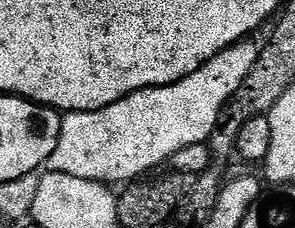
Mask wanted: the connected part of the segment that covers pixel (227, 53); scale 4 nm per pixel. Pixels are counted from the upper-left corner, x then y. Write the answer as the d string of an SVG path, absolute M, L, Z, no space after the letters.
M245 38L239 44L222 50L222 54L210 58L210 62L194 70L194 74L170 86L135 92L102 110L63 113L62 134L58 134L58 147L54 149L54 154L50 154L47 171L65 172L74 178L86 178L109 186L117 186L116 184L120 183L123 185L147 173L144 171L152 164L152 152L171 154L186 146L207 142L218 122L218 114L222 114L228 99L236 93L238 86L242 86L242 82L246 82L246 74L250 74L254 62L258 62L261 45L255 44L254 41L255 39Z

